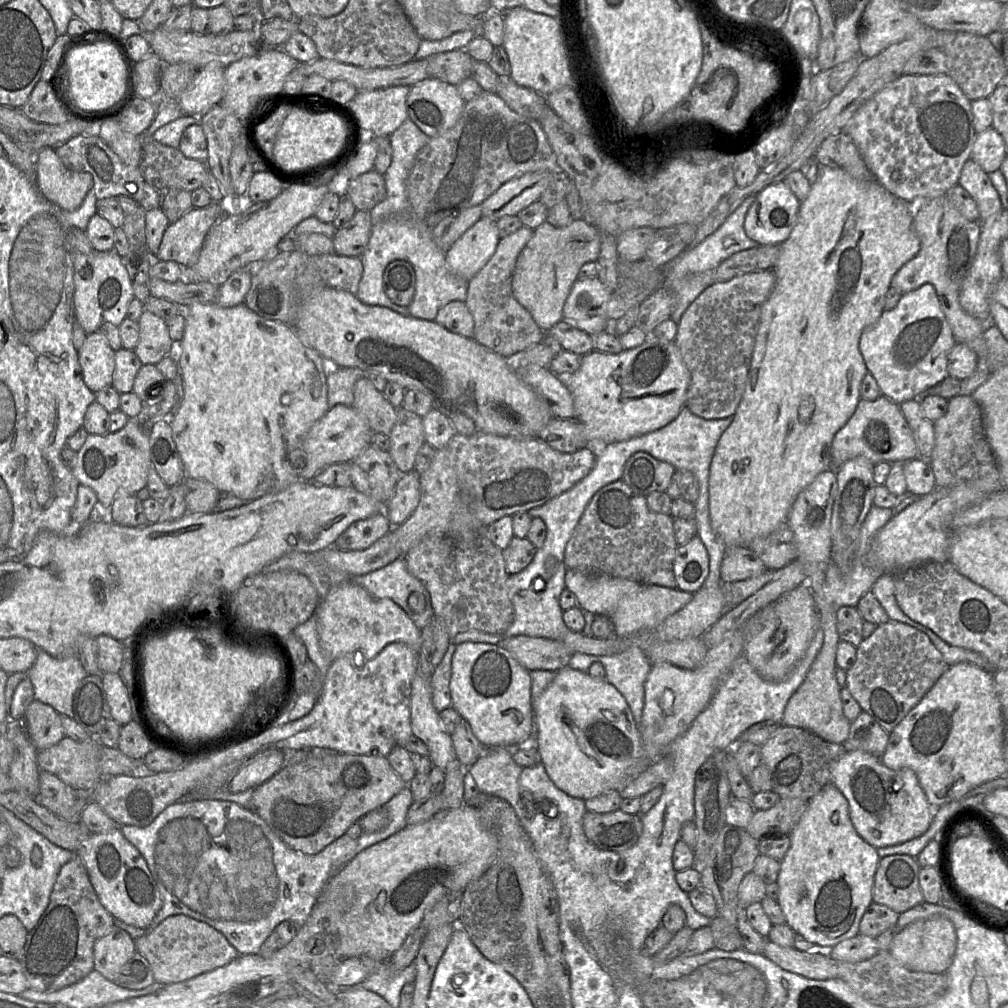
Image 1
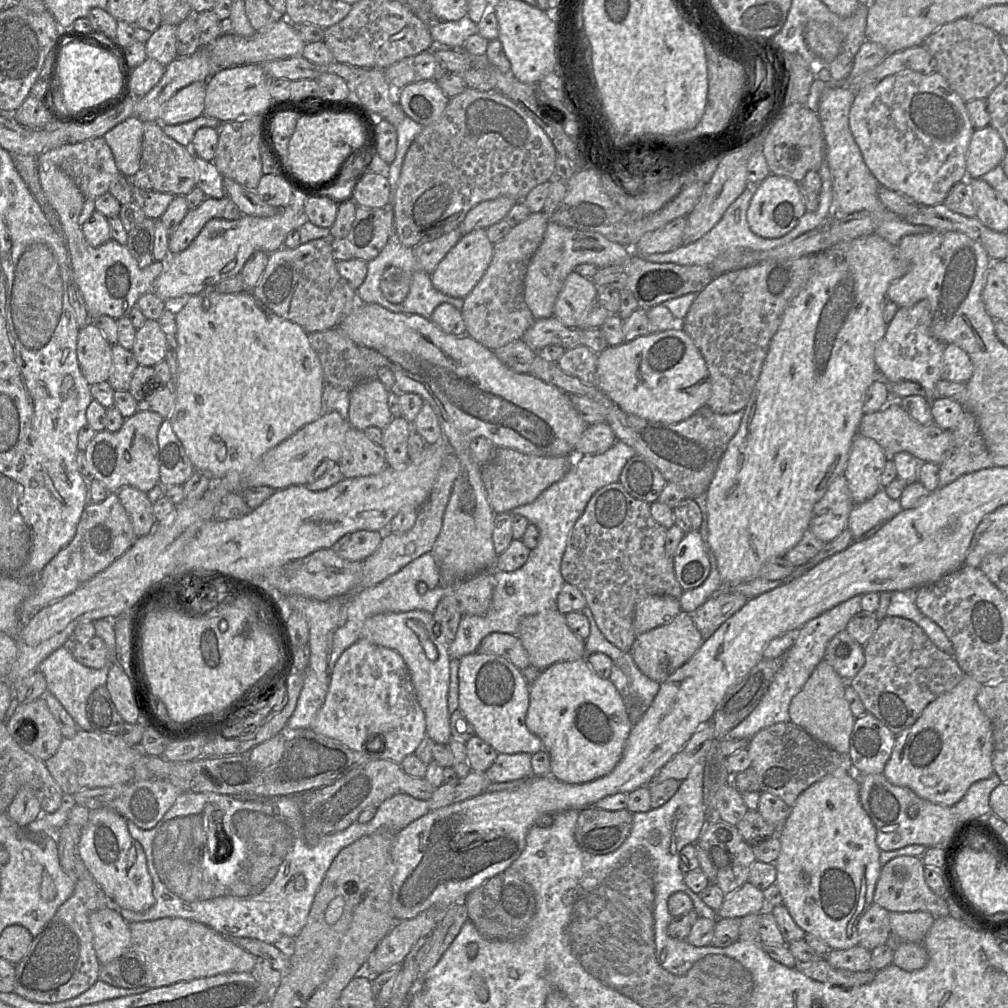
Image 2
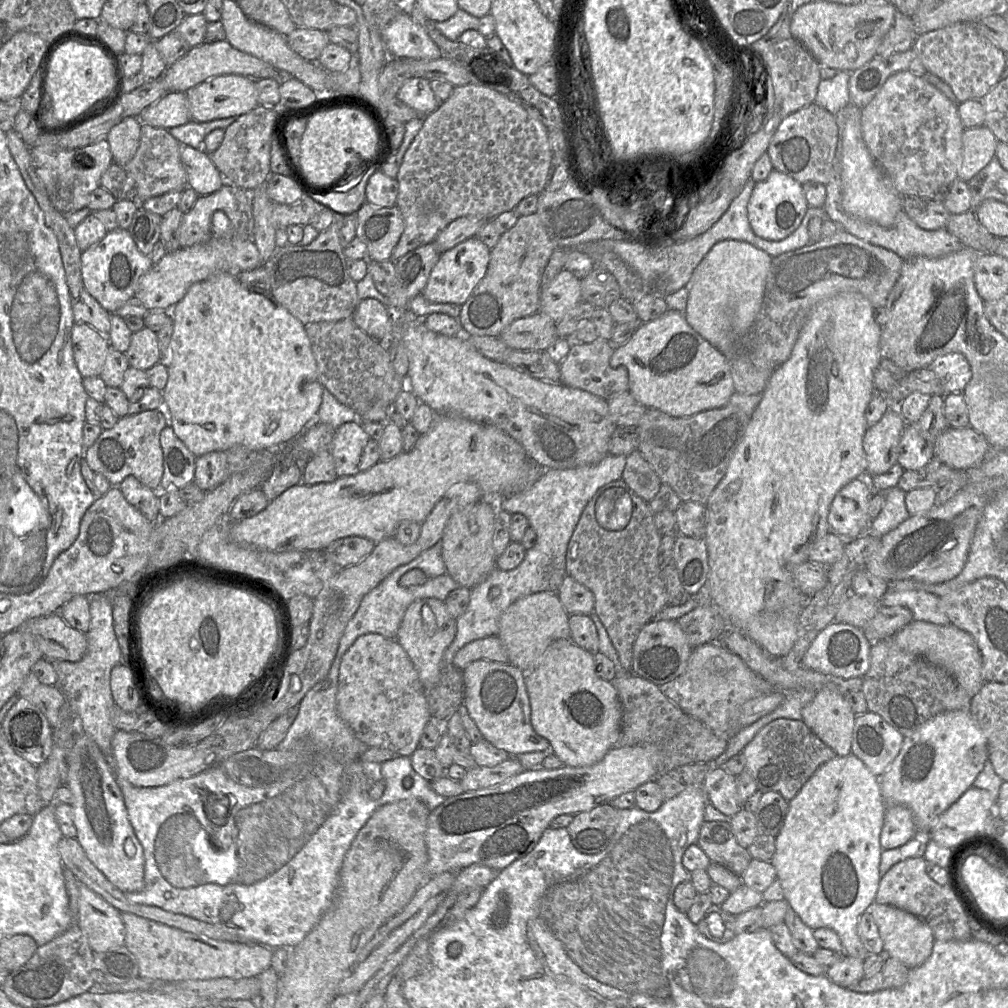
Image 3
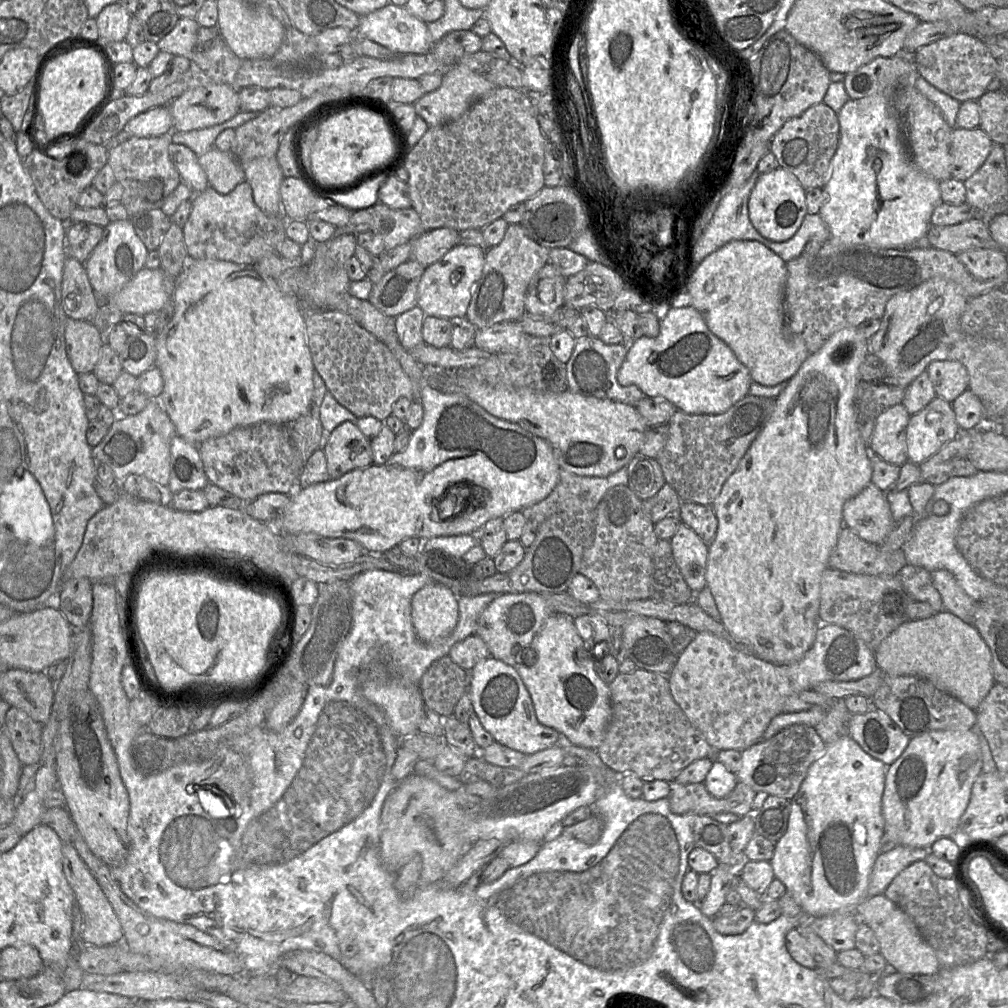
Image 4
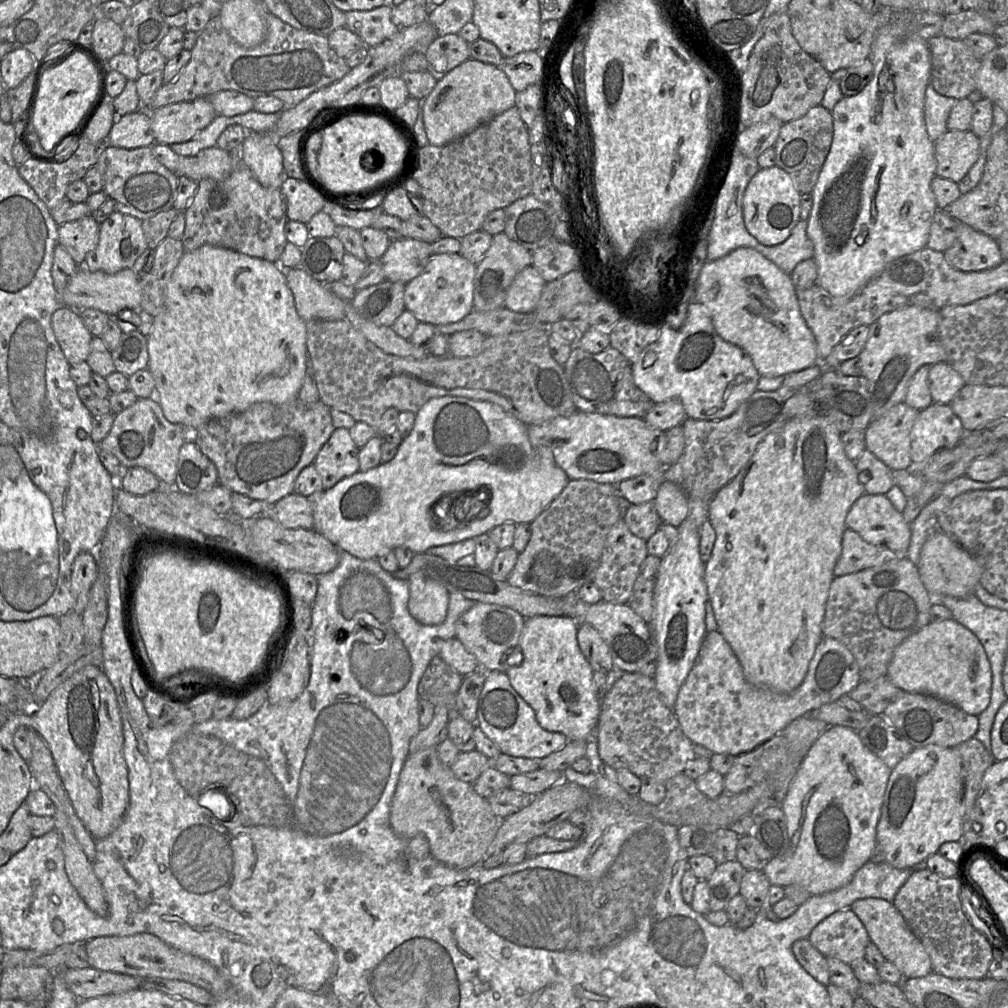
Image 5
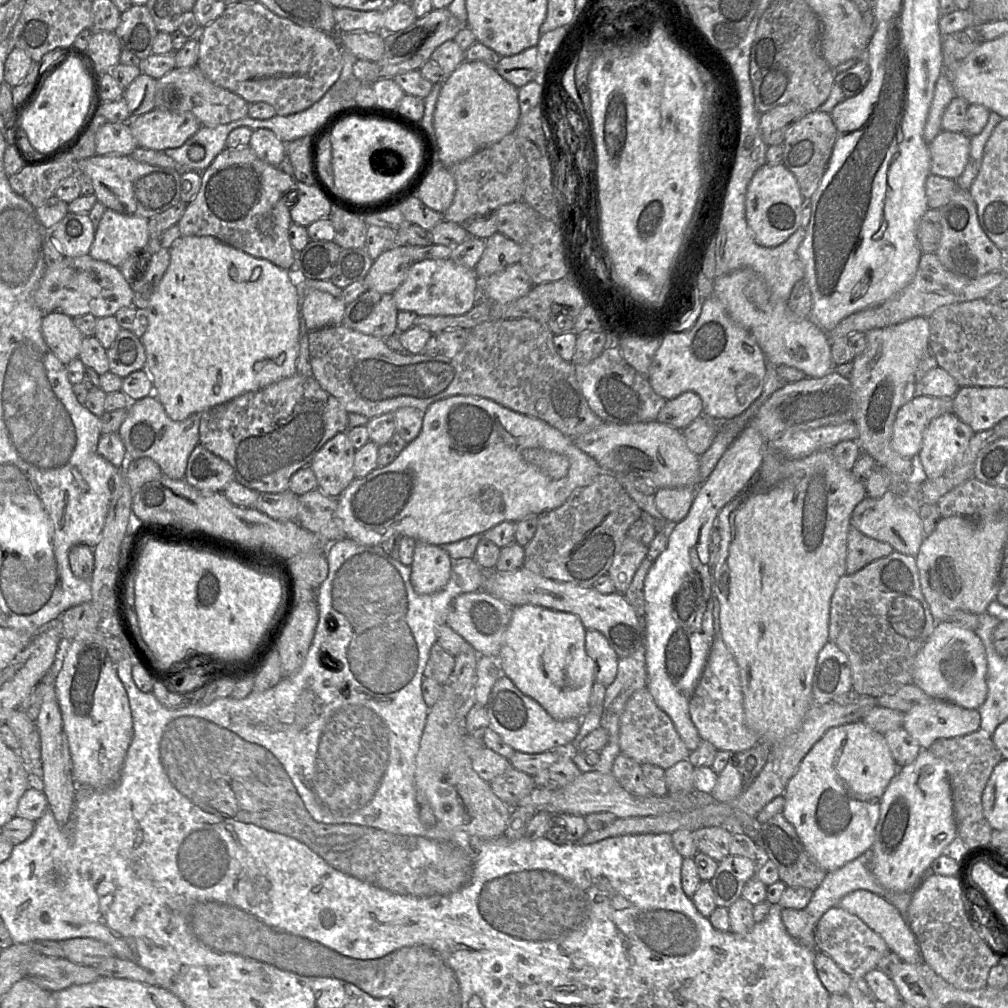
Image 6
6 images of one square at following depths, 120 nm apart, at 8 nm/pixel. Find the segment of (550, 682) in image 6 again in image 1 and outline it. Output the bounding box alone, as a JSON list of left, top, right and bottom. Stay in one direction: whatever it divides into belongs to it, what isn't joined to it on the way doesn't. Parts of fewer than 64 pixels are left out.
[532,666,653,800]

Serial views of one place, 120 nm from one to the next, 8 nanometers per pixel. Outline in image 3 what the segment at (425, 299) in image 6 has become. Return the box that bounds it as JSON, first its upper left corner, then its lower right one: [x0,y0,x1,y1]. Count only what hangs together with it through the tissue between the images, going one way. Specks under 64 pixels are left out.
[422,237,491,306]

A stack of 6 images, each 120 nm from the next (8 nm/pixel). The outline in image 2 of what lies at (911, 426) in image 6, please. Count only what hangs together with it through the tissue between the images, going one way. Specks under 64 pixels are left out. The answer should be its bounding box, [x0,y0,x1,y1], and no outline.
[843,435,888,504]

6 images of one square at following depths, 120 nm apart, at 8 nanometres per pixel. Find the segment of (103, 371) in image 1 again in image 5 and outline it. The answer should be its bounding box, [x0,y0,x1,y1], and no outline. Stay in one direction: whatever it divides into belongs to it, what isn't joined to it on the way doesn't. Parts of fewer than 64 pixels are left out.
[52,305,93,366]

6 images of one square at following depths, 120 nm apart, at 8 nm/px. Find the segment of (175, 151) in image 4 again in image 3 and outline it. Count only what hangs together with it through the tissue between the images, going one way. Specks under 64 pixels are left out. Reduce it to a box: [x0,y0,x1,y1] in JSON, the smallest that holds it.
[180,144,227,196]

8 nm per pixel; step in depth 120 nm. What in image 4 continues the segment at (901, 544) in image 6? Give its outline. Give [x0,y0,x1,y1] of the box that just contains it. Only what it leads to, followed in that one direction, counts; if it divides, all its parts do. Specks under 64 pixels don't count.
[842,483,895,544]

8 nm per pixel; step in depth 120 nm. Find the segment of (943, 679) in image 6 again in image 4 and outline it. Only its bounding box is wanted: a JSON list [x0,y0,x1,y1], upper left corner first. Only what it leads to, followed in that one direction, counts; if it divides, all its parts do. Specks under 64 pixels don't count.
[875,610,996,711]

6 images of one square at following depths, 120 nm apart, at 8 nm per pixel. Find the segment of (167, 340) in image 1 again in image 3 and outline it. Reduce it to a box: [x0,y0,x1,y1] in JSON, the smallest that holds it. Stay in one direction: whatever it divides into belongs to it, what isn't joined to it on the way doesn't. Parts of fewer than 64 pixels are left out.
[124,326,161,370]

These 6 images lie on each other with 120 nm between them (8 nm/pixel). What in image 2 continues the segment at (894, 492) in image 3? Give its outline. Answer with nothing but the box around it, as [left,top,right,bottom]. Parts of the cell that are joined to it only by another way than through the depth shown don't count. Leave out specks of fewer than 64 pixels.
[846,488,902,540]

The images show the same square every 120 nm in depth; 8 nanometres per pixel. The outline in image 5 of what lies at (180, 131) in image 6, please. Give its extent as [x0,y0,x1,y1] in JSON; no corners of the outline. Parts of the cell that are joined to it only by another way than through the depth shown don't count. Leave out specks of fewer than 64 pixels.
[149,97,217,145]

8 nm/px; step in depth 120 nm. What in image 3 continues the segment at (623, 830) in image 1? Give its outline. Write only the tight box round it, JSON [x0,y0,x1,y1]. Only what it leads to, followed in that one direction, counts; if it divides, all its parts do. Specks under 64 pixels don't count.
[567,804,619,854]

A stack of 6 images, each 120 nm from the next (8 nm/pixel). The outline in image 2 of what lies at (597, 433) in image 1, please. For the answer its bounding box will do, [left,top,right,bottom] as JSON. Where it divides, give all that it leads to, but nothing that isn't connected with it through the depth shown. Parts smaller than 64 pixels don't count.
[596,326,711,424]

